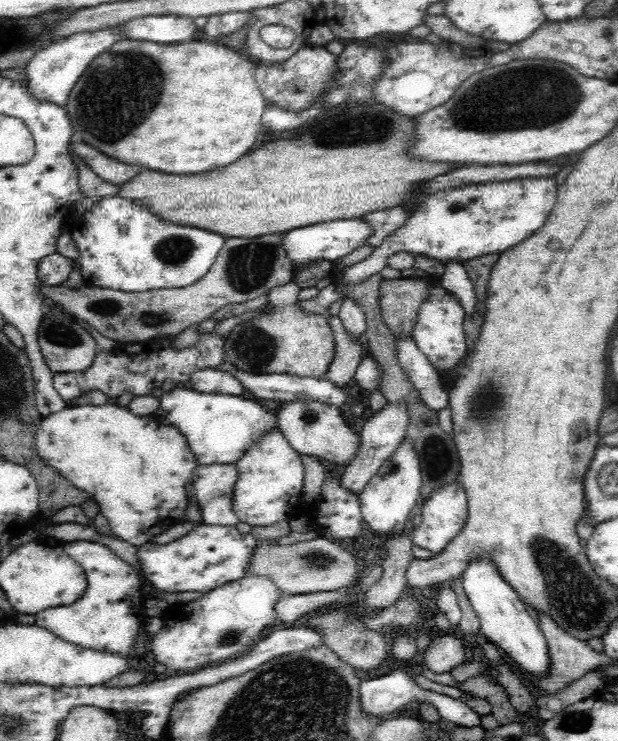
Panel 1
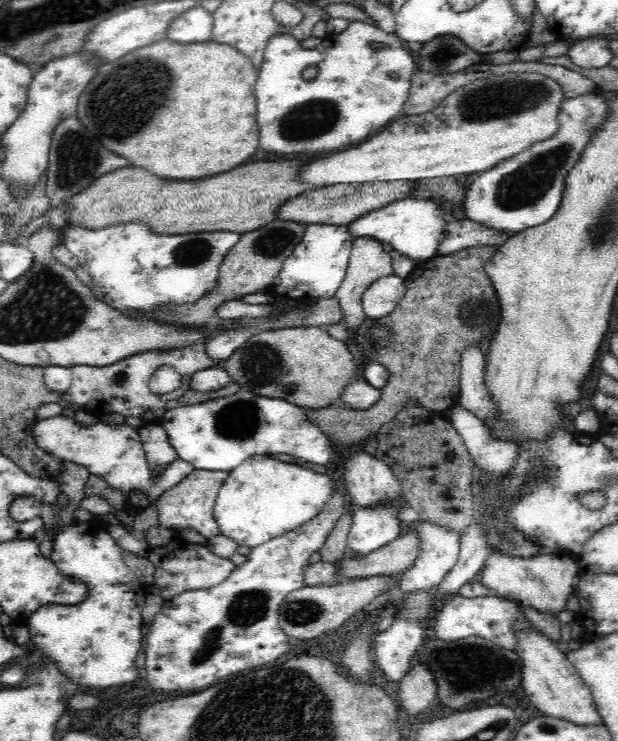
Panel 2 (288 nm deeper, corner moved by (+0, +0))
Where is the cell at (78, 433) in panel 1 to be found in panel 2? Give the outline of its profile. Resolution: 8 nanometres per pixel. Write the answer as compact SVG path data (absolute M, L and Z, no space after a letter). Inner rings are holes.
M60 414L60 416L36 422L34 438L36 438L36 446L48 452L52 458L84 466L92 476L104 480L108 488L114 488L116 492L122 492L126 496L130 496L132 490L142 490L148 494L150 504L156 504L156 500L164 492L168 492L168 488L174 488L176 484L180 484L180 480L184 480L194 472L192 464L178 458L168 466L168 470L160 474L158 480L152 480L152 472L146 460L146 450L142 446L140 432L122 422L120 426L108 426L104 422L84 426L84 424L78 424L72 416Z

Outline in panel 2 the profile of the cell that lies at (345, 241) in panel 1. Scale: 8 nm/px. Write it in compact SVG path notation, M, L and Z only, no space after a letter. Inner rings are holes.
M408 198L400 200L396 204L378 208L376 212L370 212L366 216L360 216L358 220L348 224L350 236L360 238L360 236L370 236L378 240L378 244L392 244L392 248L406 258L412 258L416 262L428 262L430 258L438 256L438 246L442 244L444 236L444 220L442 220L442 210L438 208L436 202L430 202L426 198Z

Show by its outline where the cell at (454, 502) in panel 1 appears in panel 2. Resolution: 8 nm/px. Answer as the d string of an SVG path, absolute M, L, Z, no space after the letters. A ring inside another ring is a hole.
M418 522L412 530L416 530L420 538L420 552L418 558L414 560L414 566L402 574L400 580L400 590L406 594L412 592L432 592L436 586L440 586L446 578L446 574L456 566L458 556L460 556L460 534L456 534L450 528L436 526L432 522Z

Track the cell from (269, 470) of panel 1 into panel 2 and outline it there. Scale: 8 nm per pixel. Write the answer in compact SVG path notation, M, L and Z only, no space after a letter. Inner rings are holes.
M252 456L228 474L214 504L214 518L222 536L232 538L238 548L248 546L254 550L312 520L334 490L336 482L330 476L300 468L298 464L286 464L286 460L276 456Z

